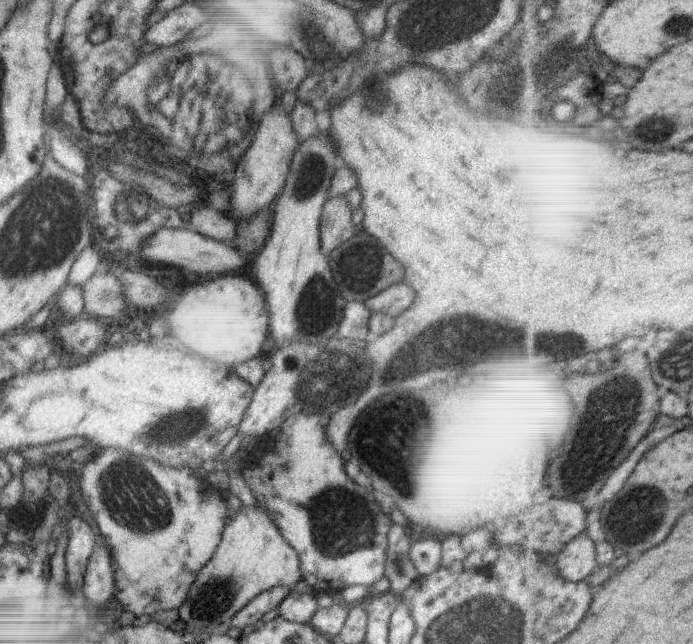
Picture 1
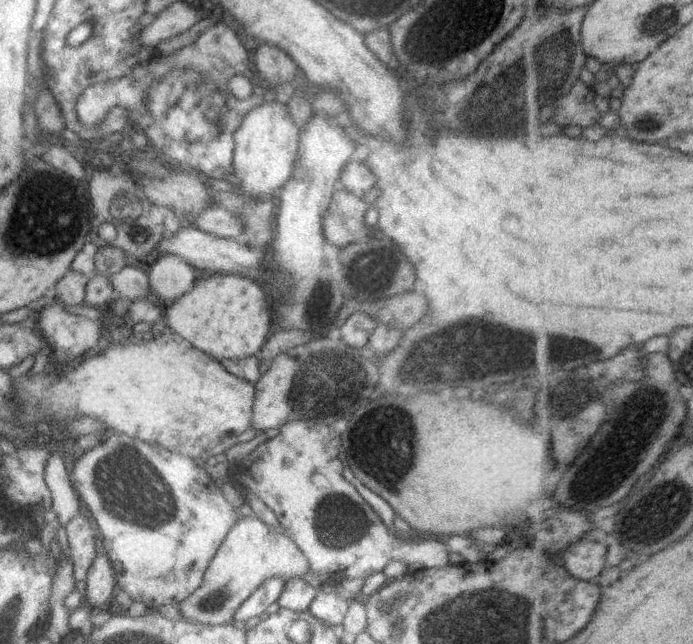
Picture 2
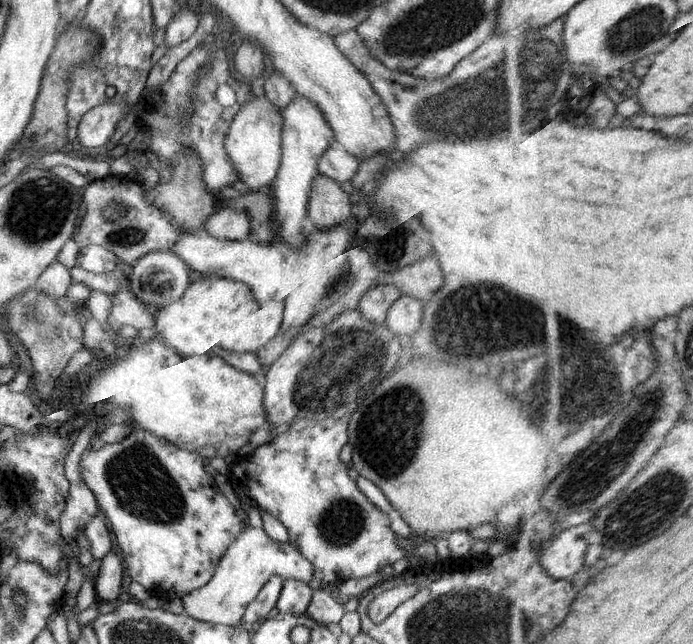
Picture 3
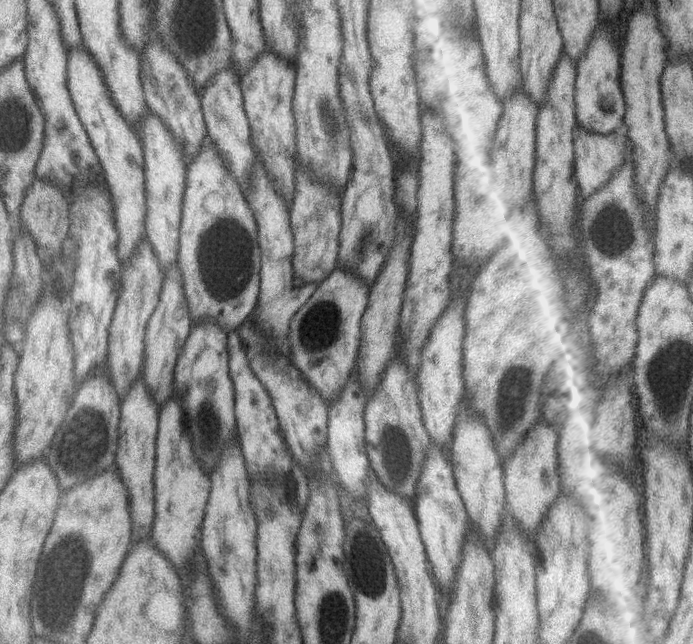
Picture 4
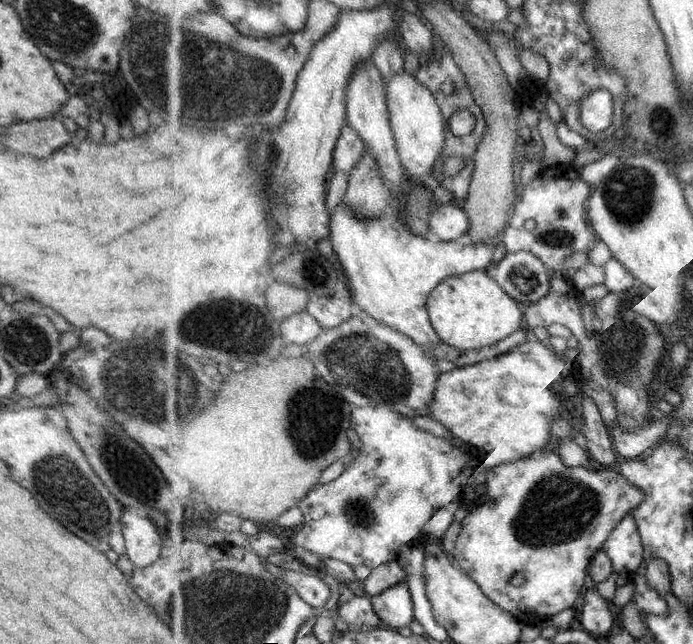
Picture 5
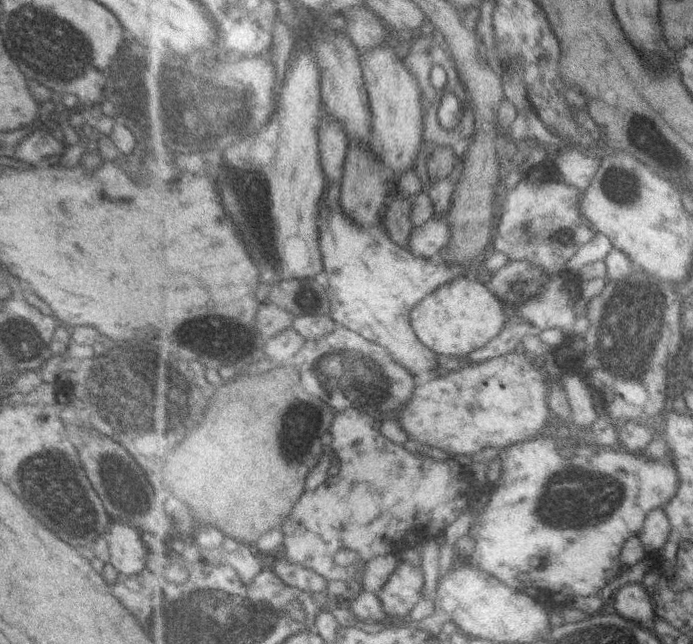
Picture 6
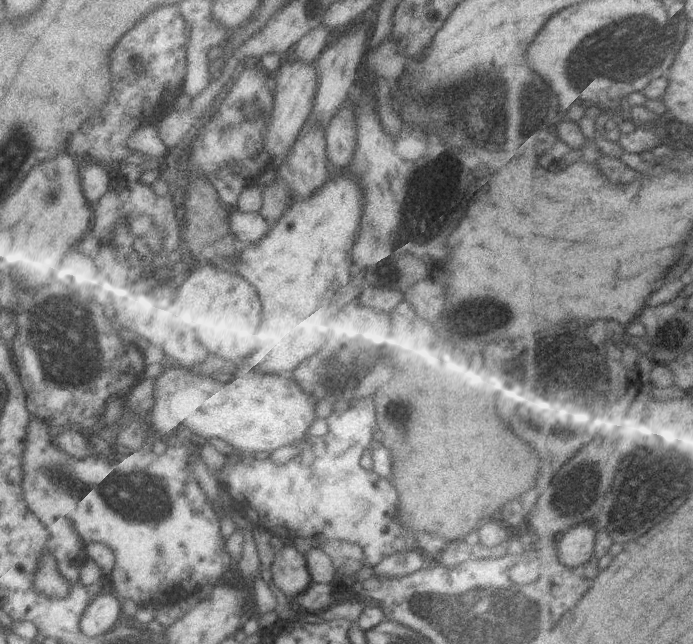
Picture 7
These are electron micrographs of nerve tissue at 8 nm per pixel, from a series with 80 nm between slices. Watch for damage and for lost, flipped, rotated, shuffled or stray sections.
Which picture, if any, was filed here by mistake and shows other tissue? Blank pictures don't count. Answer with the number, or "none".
4

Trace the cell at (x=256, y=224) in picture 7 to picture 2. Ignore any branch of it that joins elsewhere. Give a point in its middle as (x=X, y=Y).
(x=218, y=221)

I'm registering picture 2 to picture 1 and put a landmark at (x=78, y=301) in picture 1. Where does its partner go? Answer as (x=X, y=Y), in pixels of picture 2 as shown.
(x=78, y=295)

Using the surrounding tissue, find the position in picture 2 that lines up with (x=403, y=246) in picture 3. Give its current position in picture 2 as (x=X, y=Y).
(x=394, y=277)

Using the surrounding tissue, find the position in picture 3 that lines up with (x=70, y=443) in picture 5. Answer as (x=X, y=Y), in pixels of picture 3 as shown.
(x=655, y=454)

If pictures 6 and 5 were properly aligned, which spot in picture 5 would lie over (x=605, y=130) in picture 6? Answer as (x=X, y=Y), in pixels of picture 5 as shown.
(x=627, y=126)

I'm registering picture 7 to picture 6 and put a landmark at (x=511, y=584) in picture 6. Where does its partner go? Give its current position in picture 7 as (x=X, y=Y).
(x=202, y=583)

